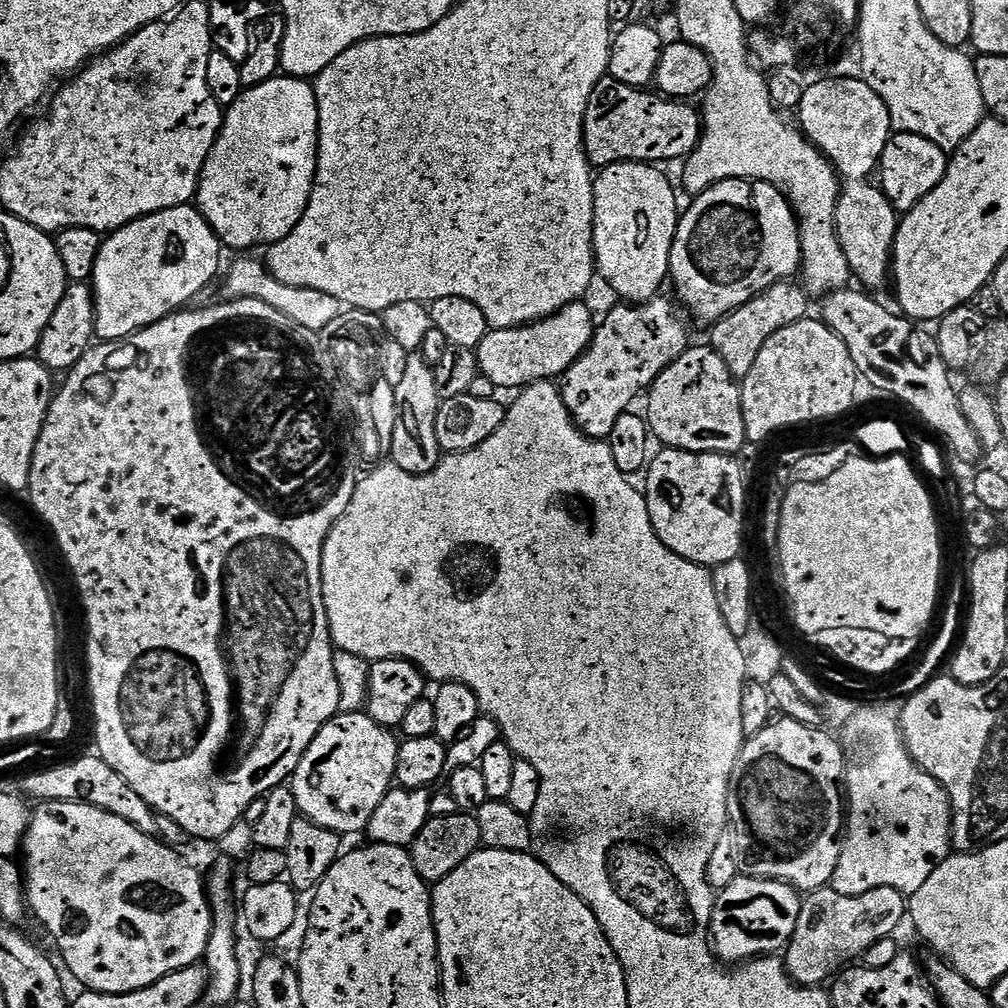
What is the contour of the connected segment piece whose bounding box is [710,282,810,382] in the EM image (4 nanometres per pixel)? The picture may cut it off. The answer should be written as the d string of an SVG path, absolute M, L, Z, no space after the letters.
M779 282L769 286L764 292L758 293L752 300L711 325L711 347L720 355L722 362L726 362L730 374L737 381L743 382L748 377L762 346L766 346L769 338L778 334L778 330L797 324L809 315L809 293L800 284L801 289L794 283L796 282Z

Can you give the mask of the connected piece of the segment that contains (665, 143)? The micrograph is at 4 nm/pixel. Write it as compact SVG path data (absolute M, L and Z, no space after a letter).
M605 75L594 86L584 115L584 155L597 169L618 164L621 160L661 162L687 158L696 150L702 135L702 116L683 99L651 96L635 84L623 84Z

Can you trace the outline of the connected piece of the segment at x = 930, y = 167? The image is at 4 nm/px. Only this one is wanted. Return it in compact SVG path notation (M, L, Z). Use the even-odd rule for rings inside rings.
M896 132L878 159L879 187L883 189L884 195L897 213L907 214L917 202L926 198L926 194L933 192L943 182L945 174L948 173L949 159L949 153L941 150L933 140L909 132Z

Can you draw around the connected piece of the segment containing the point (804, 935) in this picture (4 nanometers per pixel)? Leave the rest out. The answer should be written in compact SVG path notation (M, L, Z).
M825 886L817 888L815 892L807 893L800 906L798 926L786 949L786 971L789 977L801 986L823 985L823 980L831 972L839 973L845 966L859 961L875 944L889 939L893 935L892 931L904 920L904 908L906 912L905 893L893 888L875 888L866 894L843 896L831 886Z

